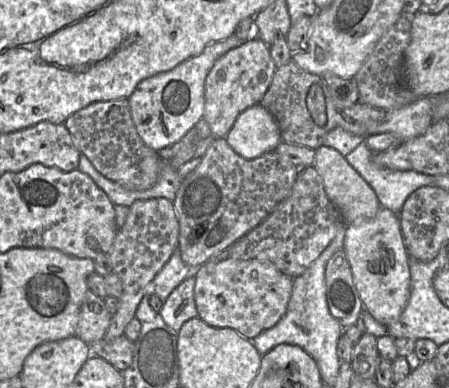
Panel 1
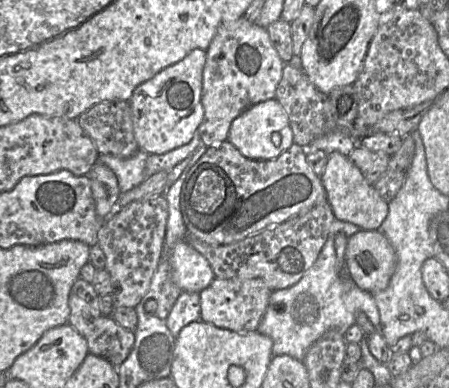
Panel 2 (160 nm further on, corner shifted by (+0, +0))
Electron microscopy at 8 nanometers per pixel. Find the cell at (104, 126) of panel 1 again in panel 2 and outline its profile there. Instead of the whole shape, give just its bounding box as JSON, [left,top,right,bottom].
[77,101,138,159]

